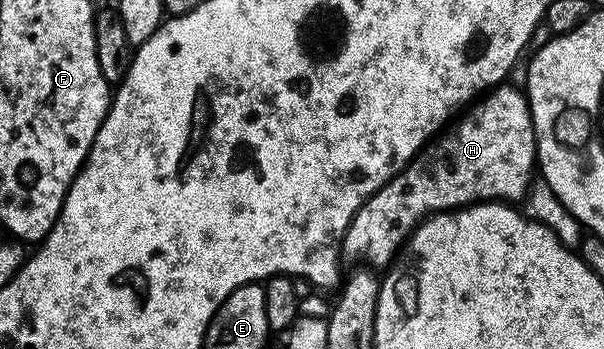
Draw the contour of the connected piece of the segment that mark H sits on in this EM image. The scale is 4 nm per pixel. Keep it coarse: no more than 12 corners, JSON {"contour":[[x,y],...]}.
{"contour":[[493,87],[361,205],[342,254],[395,262],[427,216],[526,196],[535,126]]}

